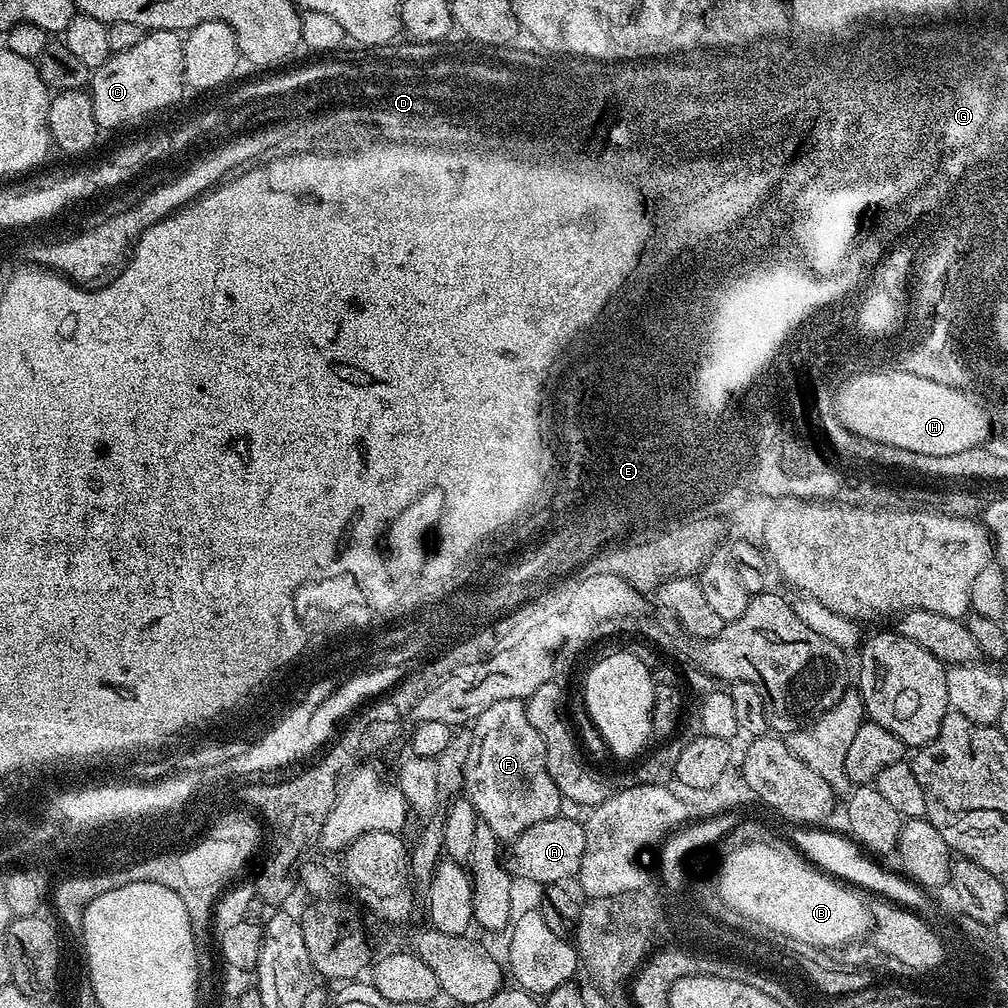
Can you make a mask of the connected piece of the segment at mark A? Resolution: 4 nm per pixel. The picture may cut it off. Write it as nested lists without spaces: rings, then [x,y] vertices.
[[[561,814],[538,822],[530,826],[522,835],[511,841],[512,866],[511,871],[517,876],[525,876],[528,880],[533,880],[536,884],[549,886],[567,882],[572,876],[575,877],[580,871],[582,854],[586,848],[586,838],[584,837],[583,823],[578,819],[567,820],[567,815]]]

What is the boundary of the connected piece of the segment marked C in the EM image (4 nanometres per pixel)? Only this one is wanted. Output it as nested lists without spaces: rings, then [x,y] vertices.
[[[149,31],[130,50],[111,53],[104,65],[90,76],[90,95],[97,129],[123,129],[131,120],[143,121],[158,113],[161,105],[175,100],[182,80],[181,57],[184,42],[180,32]]]

